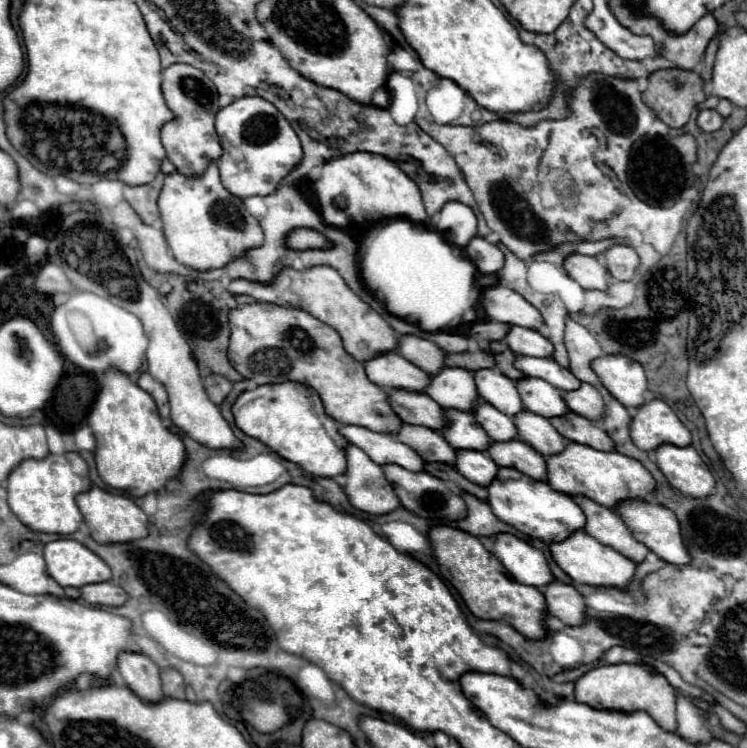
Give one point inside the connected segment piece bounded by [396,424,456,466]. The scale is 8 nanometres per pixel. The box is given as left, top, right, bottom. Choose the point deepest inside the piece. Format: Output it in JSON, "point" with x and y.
{"point":[431,445]}

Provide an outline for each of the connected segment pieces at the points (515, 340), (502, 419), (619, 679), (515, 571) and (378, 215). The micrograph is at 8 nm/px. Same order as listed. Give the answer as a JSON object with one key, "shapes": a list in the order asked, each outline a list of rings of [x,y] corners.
{"shapes":[[[[512,326],[508,336],[504,338],[510,346],[510,350],[518,356],[538,356],[538,358],[550,358],[554,352],[554,346],[550,340],[546,340],[540,332],[522,328],[522,326]]],[[[480,402],[474,408],[474,416],[494,442],[510,442],[510,440],[518,438],[518,430],[516,430],[514,420],[510,416],[502,414],[500,410],[496,410],[492,404]]],[[[610,664],[598,666],[578,678],[574,690],[576,702],[588,704],[596,710],[618,710],[618,712],[648,712],[660,728],[676,732],[676,692],[662,674],[654,674],[646,666],[636,664]]],[[[498,534],[490,538],[490,542],[494,544],[494,556],[502,560],[506,570],[518,582],[534,588],[544,588],[556,580],[546,556],[528,542],[512,534]]],[[[354,152],[350,156],[334,158],[322,166],[322,176],[314,182],[314,190],[326,224],[334,224],[338,228],[344,228],[350,222],[364,224],[384,218],[406,218],[420,224],[428,222],[418,184],[384,156]]]]}

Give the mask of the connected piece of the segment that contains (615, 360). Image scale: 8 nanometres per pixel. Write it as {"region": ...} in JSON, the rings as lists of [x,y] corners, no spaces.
{"region":[[[604,356],[594,360],[594,372],[600,376],[608,392],[626,408],[640,408],[648,390],[644,368],[628,356]]]}

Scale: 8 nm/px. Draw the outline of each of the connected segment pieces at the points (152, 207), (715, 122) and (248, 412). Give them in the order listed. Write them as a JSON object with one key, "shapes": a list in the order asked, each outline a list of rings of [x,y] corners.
{"shapes":[[[[160,172],[156,180],[146,186],[124,186],[124,198],[128,200],[128,204],[134,208],[134,212],[140,216],[144,224],[152,224],[160,218],[156,202],[162,190],[162,182],[164,182],[164,174]]],[[[702,108],[698,118],[696,118],[696,124],[698,128],[702,128],[704,132],[716,132],[722,128],[722,116],[716,112],[716,110],[708,110],[708,108]]],[[[300,382],[266,384],[246,390],[232,406],[236,426],[248,436],[264,442],[284,460],[298,464],[304,472],[322,478],[346,474],[348,440],[338,432],[340,424],[324,412],[318,392]]]]}

